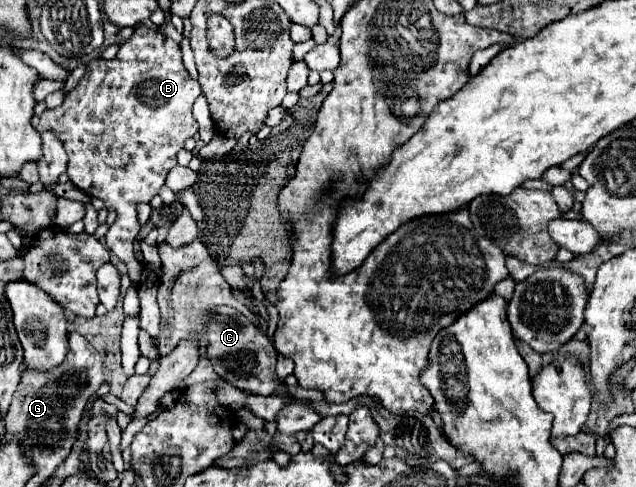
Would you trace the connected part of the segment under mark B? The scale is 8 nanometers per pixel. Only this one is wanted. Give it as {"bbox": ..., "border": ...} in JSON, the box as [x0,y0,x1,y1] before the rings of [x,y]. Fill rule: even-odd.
{"bbox":[31,25,201,283],"border":[[[147,25],[135,29],[131,39],[119,47],[115,59],[93,59],[89,65],[91,67],[63,105],[59,109],[45,109],[45,113],[33,117],[31,123],[37,131],[53,129],[57,133],[69,155],[69,179],[89,197],[101,199],[105,209],[115,211],[117,217],[105,235],[105,243],[107,249],[127,265],[131,281],[139,283],[143,265],[133,255],[133,243],[141,225],[135,205],[149,203],[159,193],[169,169],[177,165],[177,153],[183,149],[185,141],[197,133],[197,121],[191,115],[191,107],[201,95],[201,87],[187,75],[177,43]]]}

